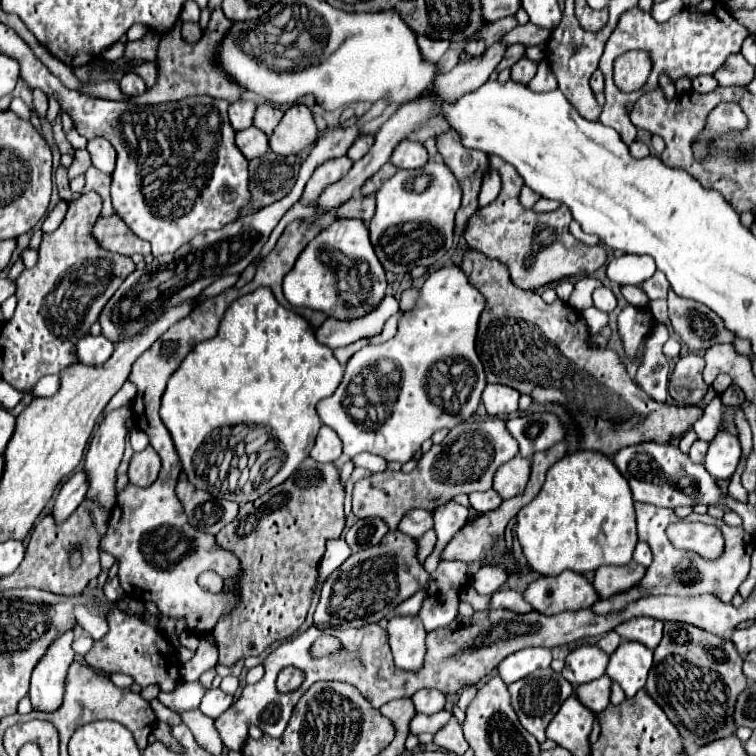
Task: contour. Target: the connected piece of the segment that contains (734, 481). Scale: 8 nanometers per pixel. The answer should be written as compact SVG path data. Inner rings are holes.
M744 460L739 462L736 472L730 479L728 486L728 495L738 500L739 502L746 503L748 501L748 495L746 489L742 486L741 475L744 470Z

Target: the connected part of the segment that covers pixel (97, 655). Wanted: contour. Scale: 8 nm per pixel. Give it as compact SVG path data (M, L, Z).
M124 612L108 614L108 626L110 626L110 632L102 640L94 642L90 652L84 656L88 666L92 666L94 670L100 670L100 672L106 672L106 674L114 674L114 672L128 674L142 688L150 686L154 682L160 684L160 688L164 692L176 688L176 684L180 680L178 660L174 656L174 672L172 670L168 672L166 670L166 656L160 652L160 646L158 646L158 640L162 638L162 634L156 628L144 624L138 616L128 616Z

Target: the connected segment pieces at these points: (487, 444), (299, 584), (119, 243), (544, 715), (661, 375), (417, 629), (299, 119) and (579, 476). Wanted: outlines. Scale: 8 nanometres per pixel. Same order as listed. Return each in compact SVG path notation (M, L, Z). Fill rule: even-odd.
M490 418L482 422L462 422L448 432L442 444L434 444L428 452L424 452L410 474L384 470L360 480L354 486L352 510L358 518L378 516L390 526L390 530L396 530L402 516L412 508L434 510L436 506L452 500L456 494L490 490L496 468L512 460L516 454L518 444L508 432L504 420Z
M306 458L300 468L280 486L272 488L254 502L240 506L238 516L216 534L216 542L236 554L242 562L242 578L236 584L240 592L240 604L236 612L224 616L214 628L214 638L220 650L220 664L234 666L240 658L260 656L272 642L288 640L304 622L312 602L312 592L318 582L318 566L326 548L326 540L338 538L344 530L344 484L334 464L320 464Z
M100 216L92 228L92 236L96 242L110 252L122 254L122 256L134 256L150 254L150 244L140 240L126 224L120 220L120 216Z
M546 668L546 670L536 670L532 672L530 676L518 680L518 682L512 682L508 686L510 690L510 696L512 696L512 706L522 722L522 726L538 740L538 742L544 742L546 736L544 736L544 730L546 726L550 724L550 720L556 716L556 712L560 710L560 704L564 704L564 700L568 700L568 696L572 696L574 688L568 680L564 680L564 676L560 672L554 672L552 668Z
M658 324L656 330L646 338L644 360L640 362L636 374L636 382L640 384L640 388L658 402L668 400L670 364L668 358L662 354L662 346L666 340L668 340L668 328L664 324Z
M390 616L388 618L390 648L396 668L420 670L426 654L426 630L418 616Z
M296 104L286 110L280 124L270 136L270 148L280 156L298 154L306 146L314 144L318 136L312 112L304 104Z
M578 450L572 454L566 454L548 470L544 488L540 490L540 494L518 512L516 534L528 564L544 576L558 576L564 570L584 574L604 564L612 564L612 566L628 564L632 560L632 552L638 542L632 504L634 500L632 500L630 486L610 458L594 450Z

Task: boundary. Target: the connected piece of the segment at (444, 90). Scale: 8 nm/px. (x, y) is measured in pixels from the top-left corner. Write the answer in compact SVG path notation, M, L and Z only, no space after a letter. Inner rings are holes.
M494 42L484 54L470 60L460 60L450 72L442 74L436 80L436 96L440 102L452 102L462 94L480 88L504 58L506 48L508 46L502 42Z

